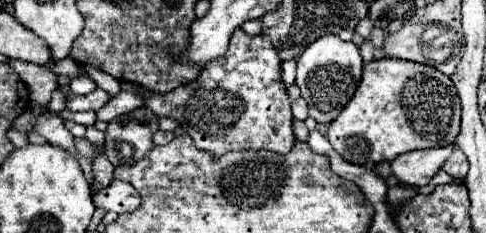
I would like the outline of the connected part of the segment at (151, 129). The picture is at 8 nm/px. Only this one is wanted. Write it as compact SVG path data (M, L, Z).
M137 108L109 122L105 154L113 166L135 164L153 146L151 136L159 130L159 118L149 108Z

